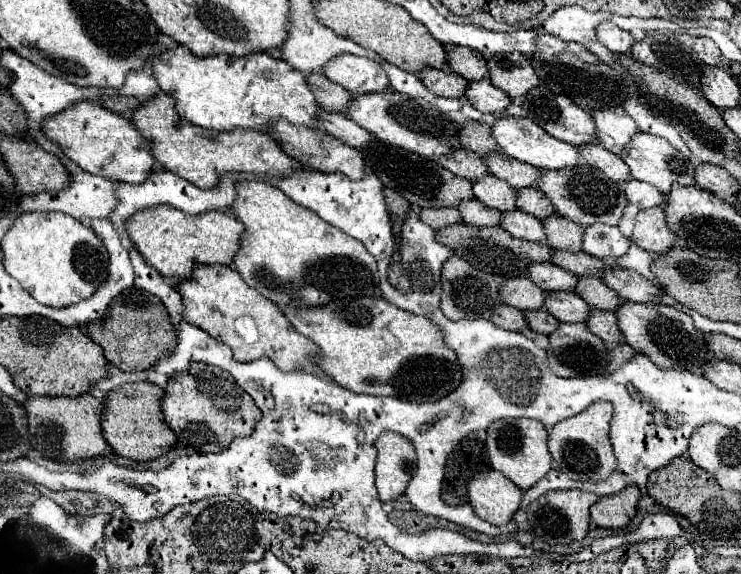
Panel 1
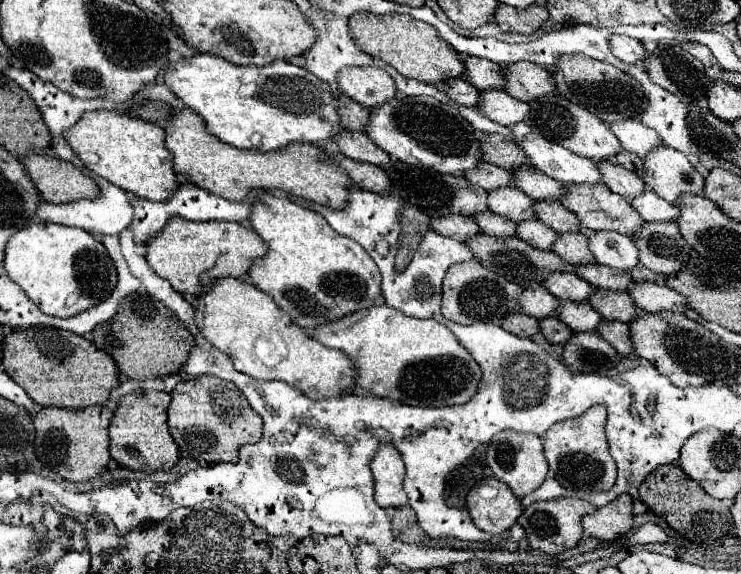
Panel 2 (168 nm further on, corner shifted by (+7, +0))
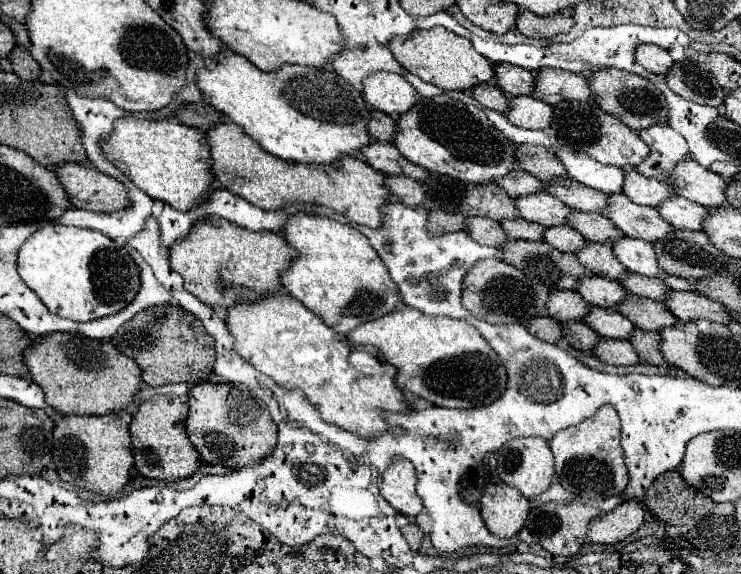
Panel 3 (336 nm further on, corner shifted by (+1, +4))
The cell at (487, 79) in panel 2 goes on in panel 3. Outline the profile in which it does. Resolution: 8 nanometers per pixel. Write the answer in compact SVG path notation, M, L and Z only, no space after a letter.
M497 63L493 65L493 79L497 81L497 87L505 93L505 95L531 95L533 93L533 81L535 81L535 73L523 69L523 67L515 67L509 63Z

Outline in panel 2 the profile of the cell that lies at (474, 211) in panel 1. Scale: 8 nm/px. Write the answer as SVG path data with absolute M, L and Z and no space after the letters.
M491 211L485 213L477 213L473 215L473 219L477 221L477 225L481 227L481 233L485 235L495 235L495 237L515 237L517 225L501 215L495 215Z

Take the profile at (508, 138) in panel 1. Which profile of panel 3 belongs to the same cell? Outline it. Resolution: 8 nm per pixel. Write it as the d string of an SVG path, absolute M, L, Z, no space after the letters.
M559 147L555 157L563 163L569 179L575 179L591 189L603 193L621 193L623 187L623 169L621 167L607 167L597 163L589 155L575 151L573 147Z

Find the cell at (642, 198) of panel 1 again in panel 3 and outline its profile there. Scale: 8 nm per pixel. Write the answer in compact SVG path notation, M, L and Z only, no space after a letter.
M675 193L667 201L657 205L657 211L675 229L691 229L691 231L701 229L701 221L707 213L707 209L703 209L699 203L691 203Z

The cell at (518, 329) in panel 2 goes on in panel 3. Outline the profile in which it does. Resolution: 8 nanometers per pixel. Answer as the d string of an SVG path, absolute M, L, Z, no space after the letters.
M533 317L527 323L527 329L529 329L531 335L535 335L541 341L547 341L547 343L555 343L561 337L559 321L551 319L551 317Z

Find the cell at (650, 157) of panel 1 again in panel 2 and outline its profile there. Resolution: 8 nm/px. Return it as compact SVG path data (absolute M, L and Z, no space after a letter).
M667 145L655 147L645 157L643 181L647 183L647 189L671 203L683 193L701 195L705 187L705 177L689 163L689 159Z

